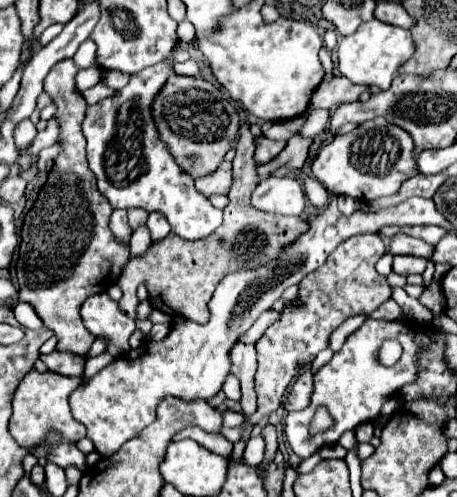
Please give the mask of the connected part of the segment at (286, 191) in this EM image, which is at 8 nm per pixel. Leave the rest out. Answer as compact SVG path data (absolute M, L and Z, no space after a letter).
M291 176L283 178L265 178L253 192L251 204L257 210L285 214L285 216L299 216L305 208L305 192L299 180Z

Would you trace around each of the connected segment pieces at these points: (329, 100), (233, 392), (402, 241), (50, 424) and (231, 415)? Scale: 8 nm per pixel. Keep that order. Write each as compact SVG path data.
M335 78L333 82L325 82L321 84L311 98L311 106L319 106L319 108L333 108L339 104L347 104L347 102L355 102L361 94L365 86L357 86L353 82L349 82L347 78Z
M233 374L227 378L227 382L225 382L225 386L223 386L223 392L225 392L225 396L229 398L229 400L235 400L235 402L239 402L241 400L241 388L239 388L241 384L237 382L237 378L233 378Z
M395 234L391 238L391 248L389 252L395 254L411 254L411 256L421 256L425 260L431 260L433 256L433 246L429 246L427 242L421 242L417 238L411 238L407 234Z
M31 370L19 384L19 388L15 390L13 396L13 414L9 420L9 432L11 436L19 442L21 448L31 450L33 456L41 458L49 454L49 444L45 442L49 432L57 432L63 436L65 442L77 442L81 438L85 438L85 426L81 426L81 422L77 422L71 416L71 408L69 408L69 394L79 386L79 378L75 376L61 376L55 372L37 372Z
M229 410L224 412L223 414L222 426L227 428L233 428L241 425L243 421L243 414Z

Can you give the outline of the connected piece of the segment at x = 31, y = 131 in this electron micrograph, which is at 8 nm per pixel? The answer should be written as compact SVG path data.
M23 120L17 128L15 128L15 144L19 146L19 154L21 156L27 156L27 150L29 146L33 144L33 138L35 138L37 130L35 130L35 124L31 120Z

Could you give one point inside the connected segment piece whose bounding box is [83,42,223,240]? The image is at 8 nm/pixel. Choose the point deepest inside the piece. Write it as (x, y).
(119, 130)

